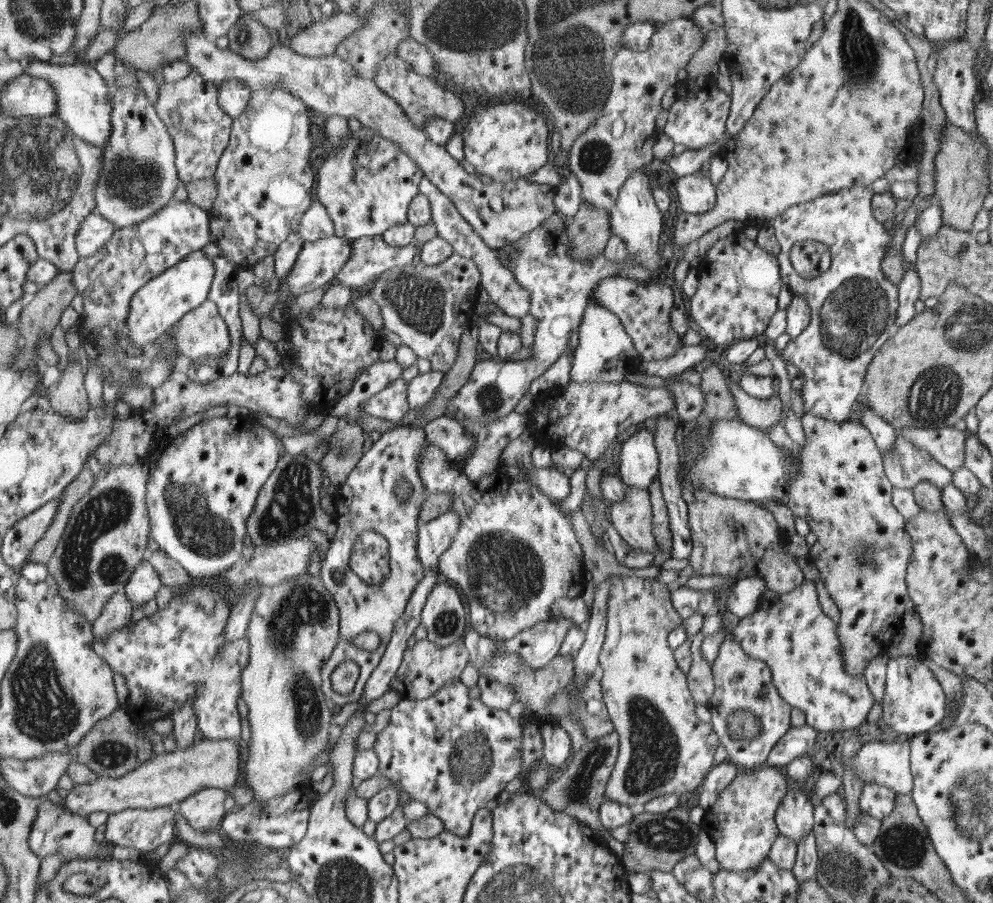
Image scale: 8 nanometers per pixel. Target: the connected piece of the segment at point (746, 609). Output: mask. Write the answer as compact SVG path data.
M749 576L738 580L730 591L726 608L739 618L756 611L760 601L766 598L765 581L758 576Z

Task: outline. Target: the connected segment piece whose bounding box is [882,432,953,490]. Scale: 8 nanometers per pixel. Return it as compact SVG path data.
M896 432L894 453L884 453L884 474L892 487L914 489L922 481L931 482L938 489L952 483L953 472L942 466L928 451L916 447L912 441Z

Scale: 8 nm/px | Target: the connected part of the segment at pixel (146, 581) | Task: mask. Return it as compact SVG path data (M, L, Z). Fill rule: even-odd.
M148 558L136 567L126 583L126 598L132 600L134 610L144 606L146 602L154 600L160 587L162 586L158 572L152 568Z

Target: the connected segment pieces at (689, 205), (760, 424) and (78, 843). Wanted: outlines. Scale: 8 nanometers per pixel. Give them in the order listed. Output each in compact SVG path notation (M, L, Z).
M696 171L675 180L678 202L684 212L706 213L716 205L717 191L709 177L709 173Z
M728 380L727 386L738 410L737 418L743 424L755 427L764 435L768 435L769 430L776 424L783 424L782 400L779 397L760 400L744 393L738 382Z
M46 800L38 808L38 816L32 824L28 838L30 851L40 860L52 854L62 854L63 865L74 860L87 861L87 857L93 858L99 846L95 841L95 827L90 826L86 816L72 814L63 806L58 806Z

